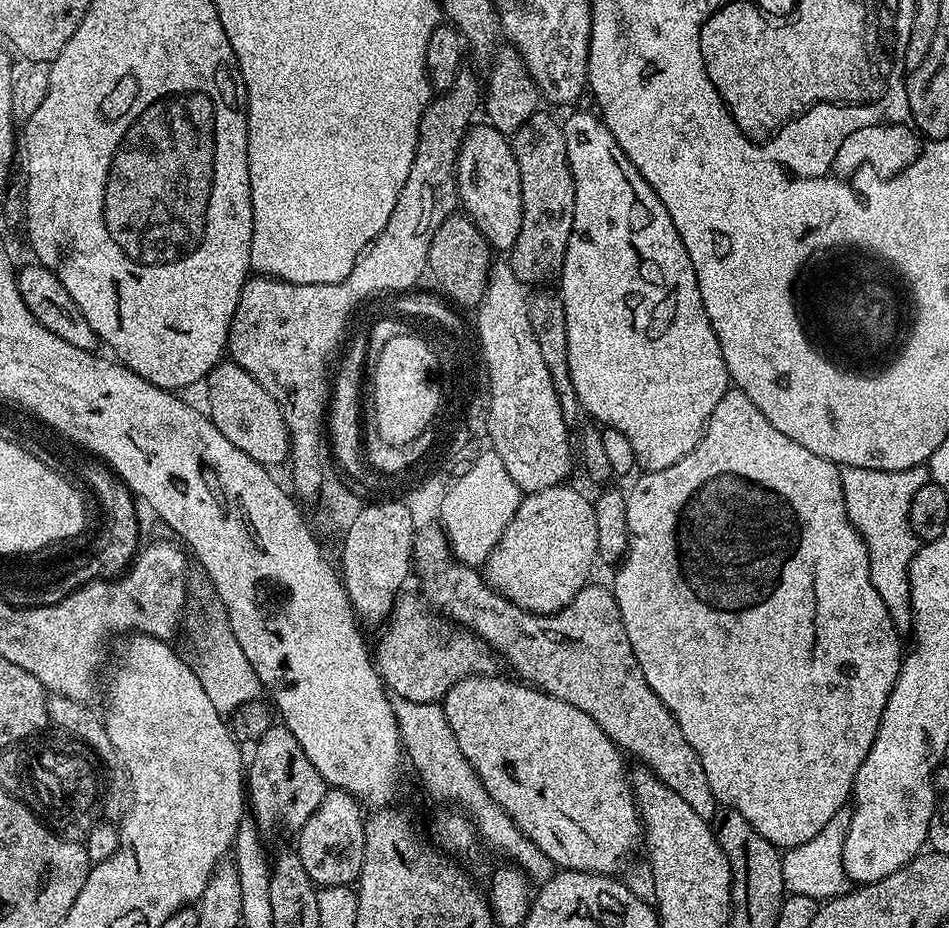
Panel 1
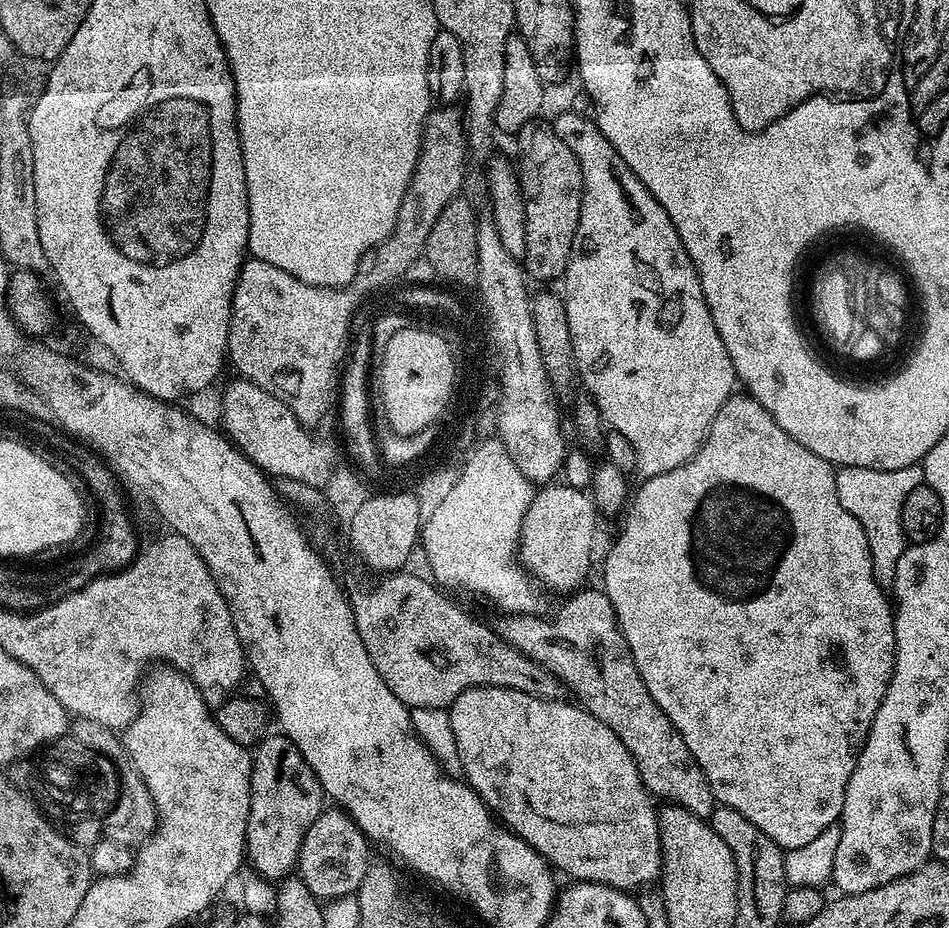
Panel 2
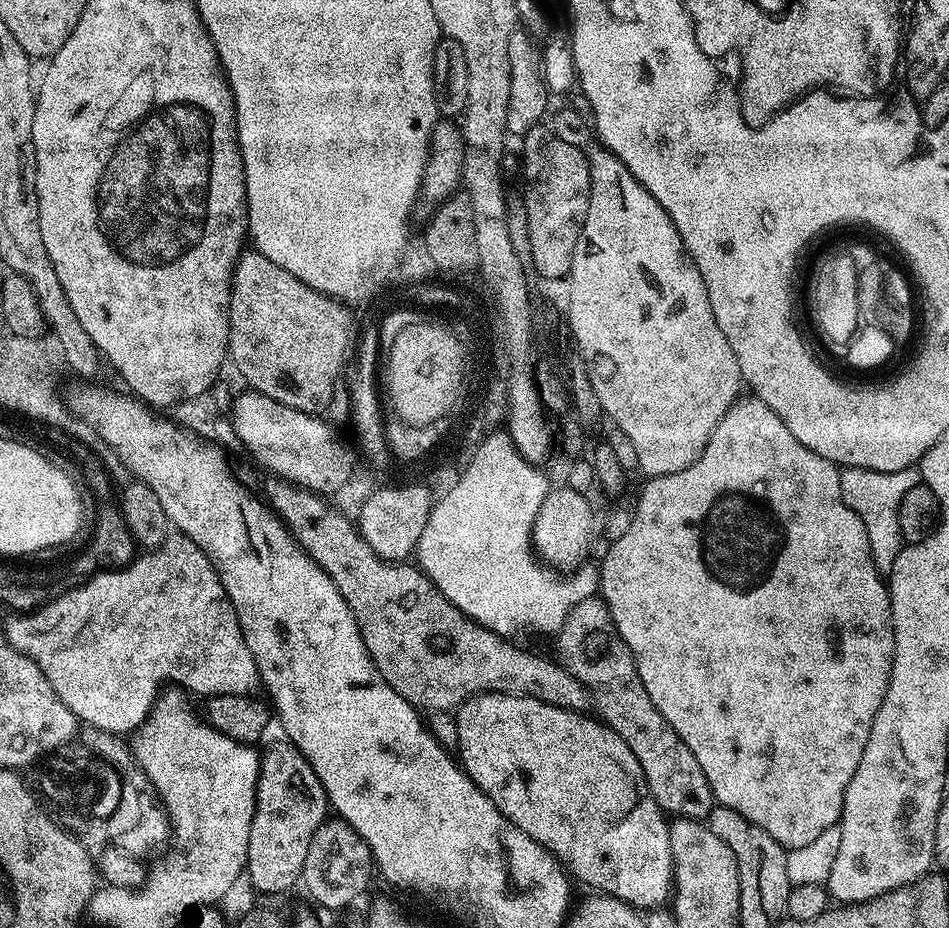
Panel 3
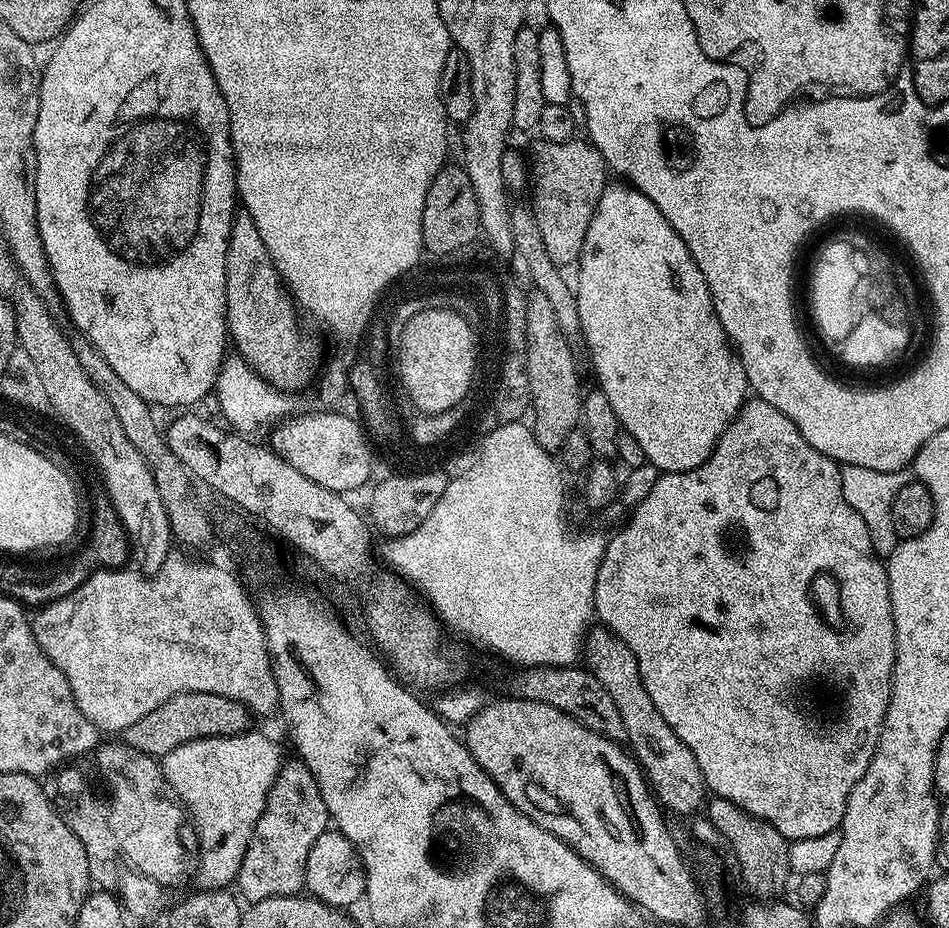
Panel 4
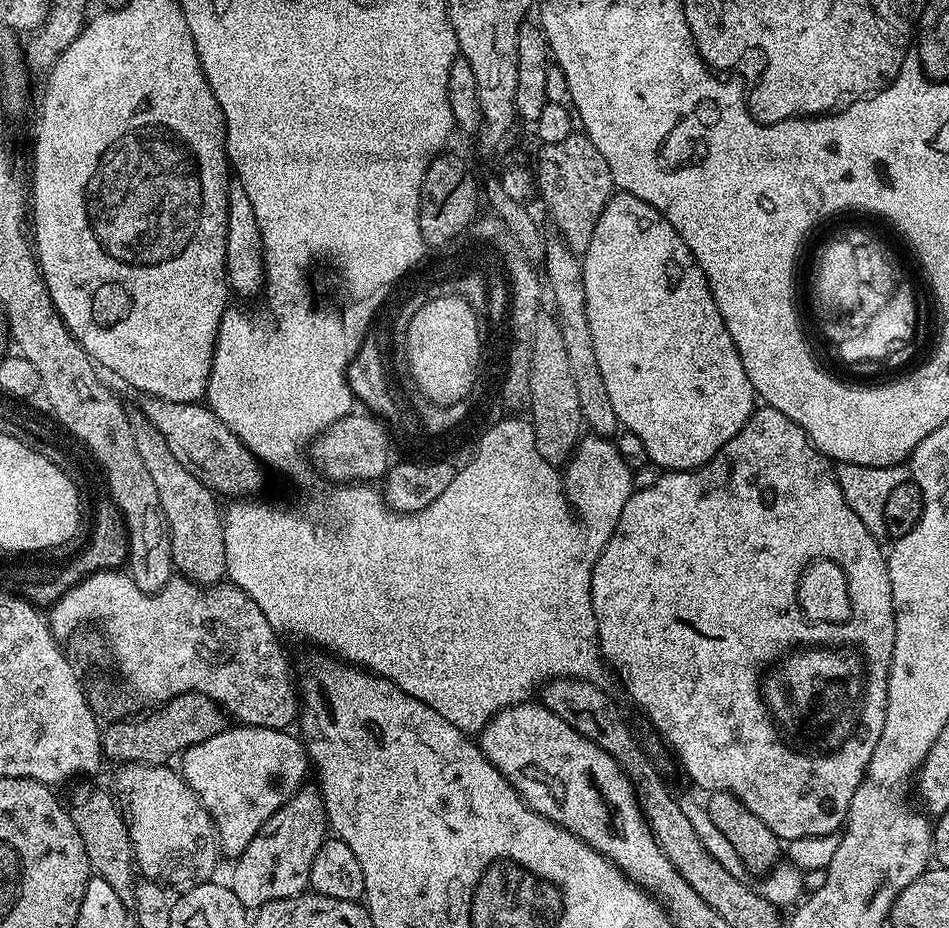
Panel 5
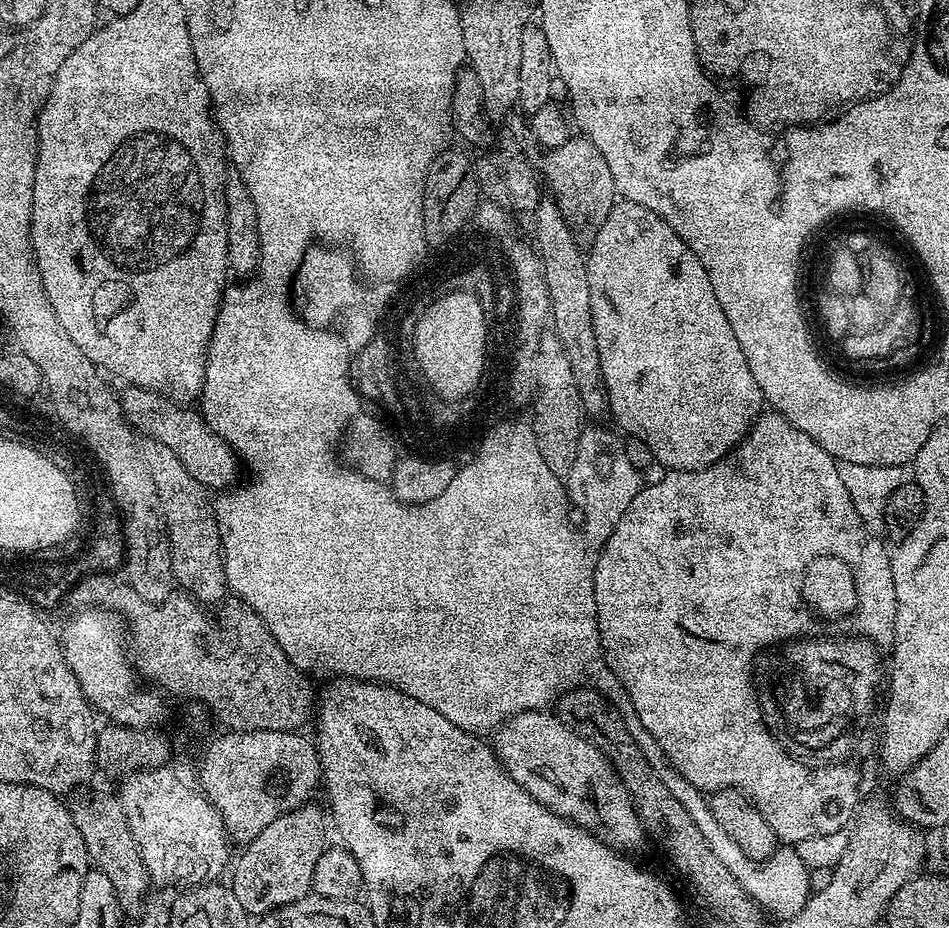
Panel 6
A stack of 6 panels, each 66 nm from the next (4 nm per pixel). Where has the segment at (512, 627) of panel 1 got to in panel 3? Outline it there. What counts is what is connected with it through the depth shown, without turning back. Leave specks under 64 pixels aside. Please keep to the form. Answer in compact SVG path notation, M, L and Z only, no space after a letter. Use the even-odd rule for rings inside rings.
M599 595L586 598L578 602L568 616L566 622L561 628L558 639L560 639L559 663L563 664L570 674L574 674L580 682L586 685L592 692L594 706L600 710L599 717L603 723L607 724L634 750L634 758L638 758L638 766L642 766L642 774L646 778L646 786L658 802L658 806L672 818L681 820L699 820L703 821L710 814L714 807L710 782L706 782L706 774L702 774L702 766L698 766L698 758L694 758L694 753L690 751L690 746L678 738L674 726L662 718L658 706L650 702L650 694L646 694L646 686L642 686L642 678L638 678L638 670L634 662L634 654L626 642L618 634L614 622L610 618L610 610L605 606L604 601Z

